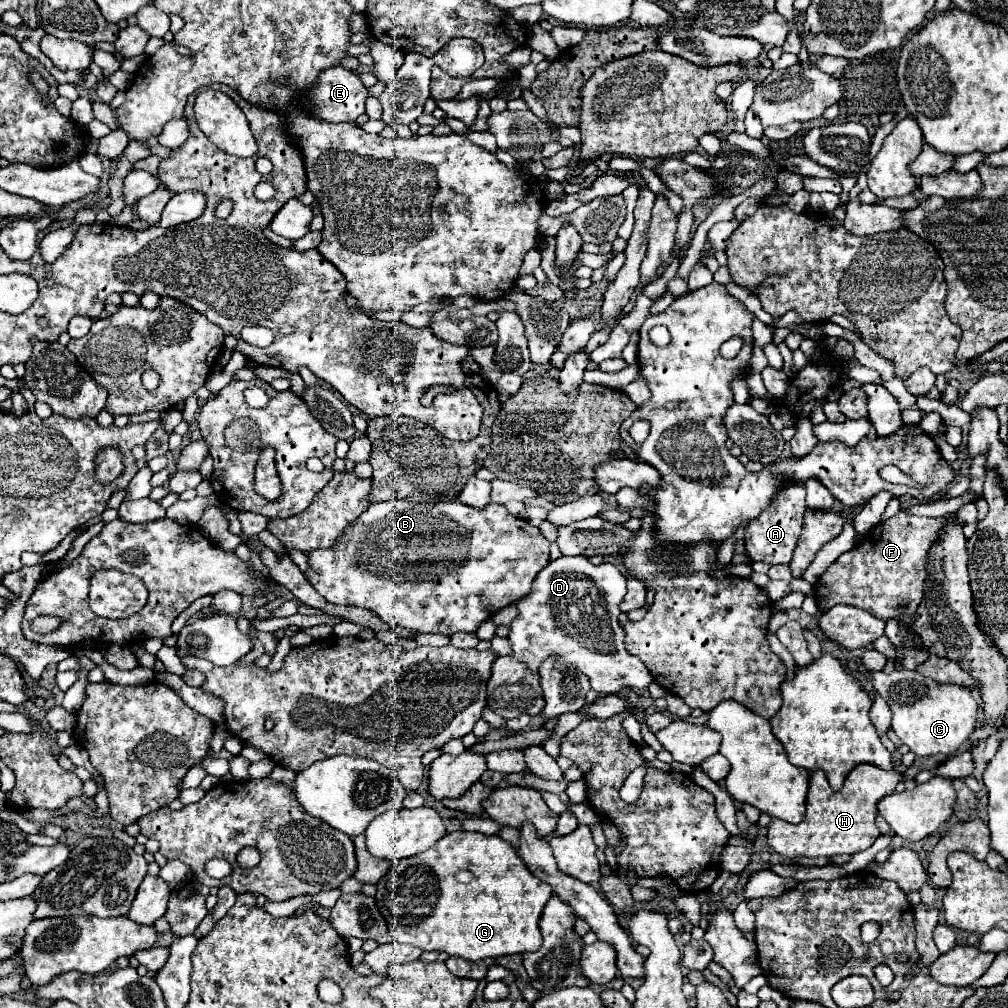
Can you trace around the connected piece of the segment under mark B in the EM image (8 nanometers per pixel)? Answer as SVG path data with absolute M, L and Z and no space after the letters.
M391 500L371 504L367 512L347 526L333 548L309 552L311 570L305 576L327 602L367 608L389 626L451 636L455 632L475 634L479 624L499 608L523 598L547 562L549 542L539 528L523 518L511 516L497 502L489 502L485 508L473 508L459 500L437 504Z

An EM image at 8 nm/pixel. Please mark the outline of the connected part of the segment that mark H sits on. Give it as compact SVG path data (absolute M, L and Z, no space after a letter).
M857 764L845 778L843 788L839 792L833 792L823 772L815 770L811 772L809 778L805 818L799 824L789 824L785 820L771 818L767 826L767 842L775 852L783 854L785 858L795 858L795 856L831 858L837 854L857 854L869 848L877 840L879 830L875 826L875 816L877 816L875 806L883 796L893 794L899 782L901 782L899 774L877 768L875 764Z

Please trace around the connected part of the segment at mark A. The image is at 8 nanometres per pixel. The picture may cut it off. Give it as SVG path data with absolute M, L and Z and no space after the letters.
M793 484L791 488L785 488L779 494L779 500L771 502L771 508L765 508L759 518L751 520L751 524L747 524L747 532L745 532L745 546L747 546L747 554L751 556L751 560L761 560L767 564L789 564L791 556L795 552L797 540L801 536L803 530L803 516L805 516L805 486L803 484Z

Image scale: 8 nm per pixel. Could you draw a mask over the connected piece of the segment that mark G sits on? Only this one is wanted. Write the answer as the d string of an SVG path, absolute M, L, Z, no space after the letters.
M463 830L445 834L427 852L403 858L397 866L391 866L377 882L375 894L377 906L397 942L405 942L421 950L443 950L449 956L461 956L471 962L539 950L539 920L549 898L551 886L529 872L509 842L499 836Z

